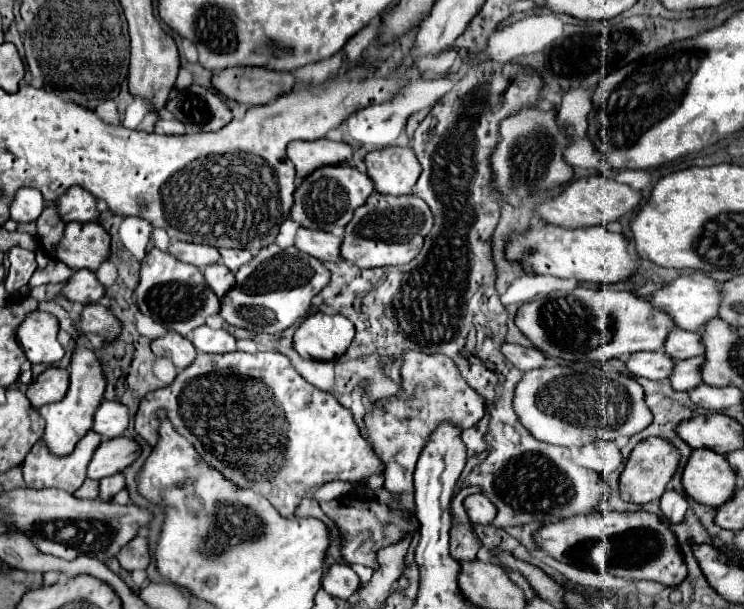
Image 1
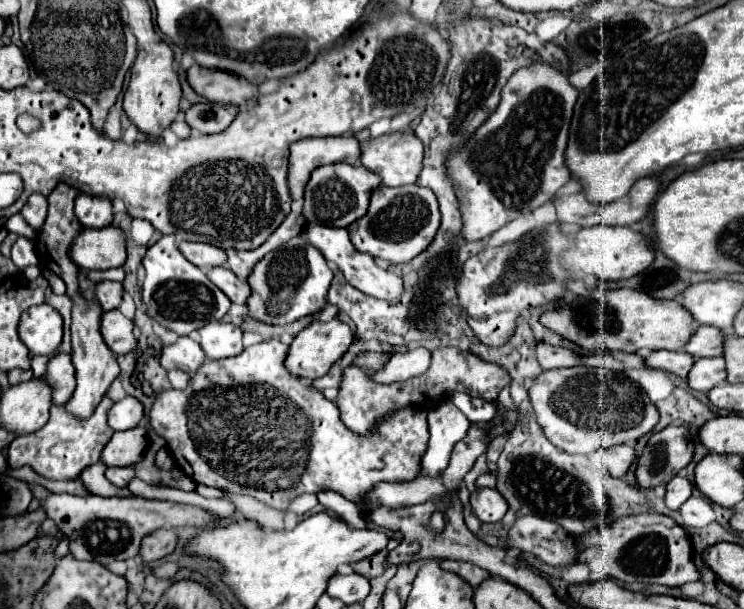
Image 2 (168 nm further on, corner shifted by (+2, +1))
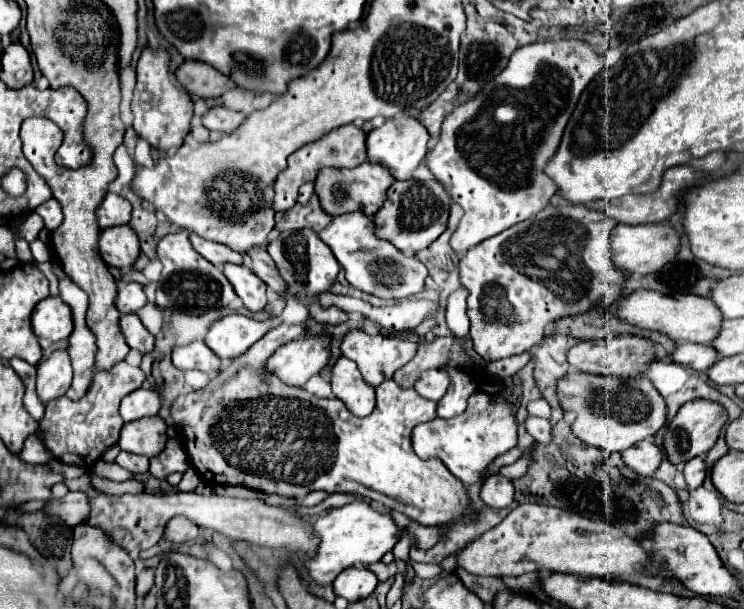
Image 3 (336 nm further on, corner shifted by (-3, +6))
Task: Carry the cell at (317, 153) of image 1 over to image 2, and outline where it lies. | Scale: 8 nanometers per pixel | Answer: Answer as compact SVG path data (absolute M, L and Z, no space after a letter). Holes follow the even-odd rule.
M330 136L330 138L302 138L290 146L288 184L292 200L302 198L304 186L310 174L324 164L346 162L356 164L360 158L358 140L354 136Z

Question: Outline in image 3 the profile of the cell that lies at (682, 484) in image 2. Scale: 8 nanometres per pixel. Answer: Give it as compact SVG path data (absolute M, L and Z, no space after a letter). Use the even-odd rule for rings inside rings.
M701 457L697 459L691 459L689 463L685 463L685 469L683 469L683 475L685 475L685 481L687 481L687 489L693 491L697 489L699 485L703 485L703 479L707 475L707 465Z

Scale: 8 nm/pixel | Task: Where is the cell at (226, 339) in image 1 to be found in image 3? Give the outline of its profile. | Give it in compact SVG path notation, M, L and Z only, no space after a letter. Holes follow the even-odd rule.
M233 313L227 317L221 317L215 321L207 335L205 335L205 345L225 361L231 361L239 355L243 355L255 341L259 341L267 331L271 323L267 321L255 321L251 317Z

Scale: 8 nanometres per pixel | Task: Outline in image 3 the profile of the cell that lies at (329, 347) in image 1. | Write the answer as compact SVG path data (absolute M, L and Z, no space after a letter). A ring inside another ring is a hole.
M301 337L279 347L267 361L265 371L277 375L283 383L293 387L305 385L305 381L317 375L329 361L329 339Z

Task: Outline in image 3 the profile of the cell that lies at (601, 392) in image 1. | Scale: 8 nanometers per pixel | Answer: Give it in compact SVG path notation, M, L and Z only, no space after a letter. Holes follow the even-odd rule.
M573 371L559 381L557 391L559 391L563 409L575 411L575 415L577 415L577 419L571 423L573 435L577 435L587 445L601 447L605 451L625 451L625 449L633 447L635 443L653 437L667 421L665 401L645 375L637 377L637 379L617 379L617 377L603 377L603 375L589 375L589 373Z

